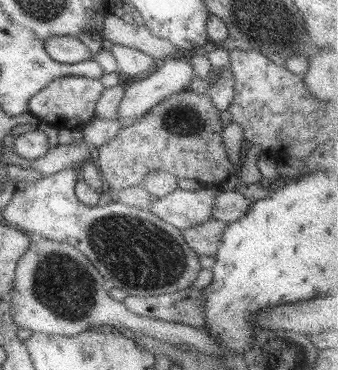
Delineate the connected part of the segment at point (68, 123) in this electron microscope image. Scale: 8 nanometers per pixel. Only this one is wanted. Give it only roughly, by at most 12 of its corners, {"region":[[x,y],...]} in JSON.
{"region":[[65,75],[29,100],[29,111],[57,129],[96,116],[101,79]]}

